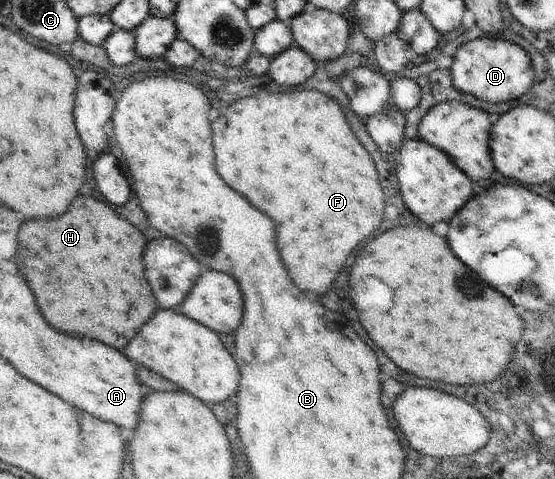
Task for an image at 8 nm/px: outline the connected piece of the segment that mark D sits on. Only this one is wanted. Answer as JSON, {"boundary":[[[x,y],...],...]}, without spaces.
{"boundary":[[[502,36],[496,39],[477,38],[463,43],[455,52],[450,67],[452,85],[461,93],[467,93],[489,103],[503,103],[521,97],[530,91],[534,80],[534,67],[529,53],[515,41]]]}

